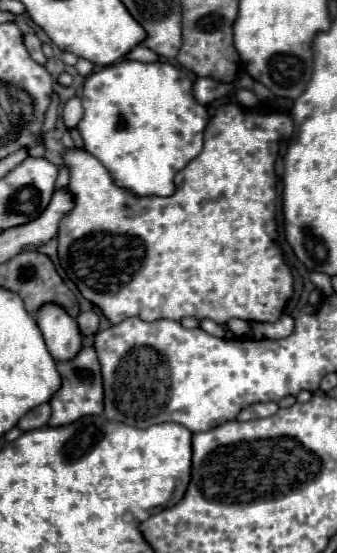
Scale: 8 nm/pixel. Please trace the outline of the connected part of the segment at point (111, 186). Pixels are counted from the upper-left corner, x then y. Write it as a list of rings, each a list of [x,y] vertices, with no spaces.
[[[224,104],[218,108],[216,116],[208,122],[206,130],[204,130],[204,150],[186,164],[184,170],[180,170],[176,174],[176,192],[172,196],[166,198],[158,198],[158,196],[134,196],[128,190],[120,188],[110,172],[106,170],[106,166],[94,158],[92,154],[88,154],[86,150],[66,150],[64,152],[64,160],[66,166],[70,168],[70,192],[74,194],[74,210],[70,214],[66,214],[62,218],[60,224],[60,232],[58,232],[58,258],[62,268],[66,270],[66,276],[76,284],[76,288],[80,290],[80,294],[90,300],[94,306],[98,306],[102,310],[102,314],[110,320],[110,324],[120,324],[124,318],[130,316],[138,316],[146,322],[154,322],[160,318],[168,318],[168,320],[182,320],[186,316],[204,320],[210,318],[218,324],[226,324],[230,318],[242,318],[248,322],[276,322],[282,316],[282,310],[288,302],[288,298],[292,296],[292,274],[290,268],[284,264],[282,260],[282,250],[278,248],[276,240],[276,222],[274,222],[274,200],[276,200],[276,174],[274,174],[274,162],[278,156],[278,142],[282,134],[292,134],[294,124],[292,124],[292,116],[288,114],[276,114],[276,112],[266,112],[264,108],[260,110],[248,110],[236,104]]]

